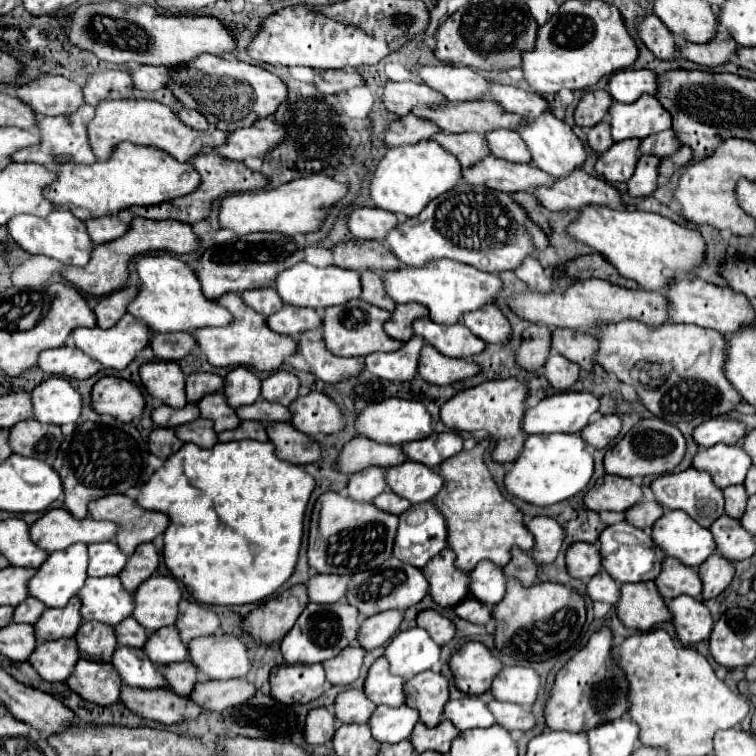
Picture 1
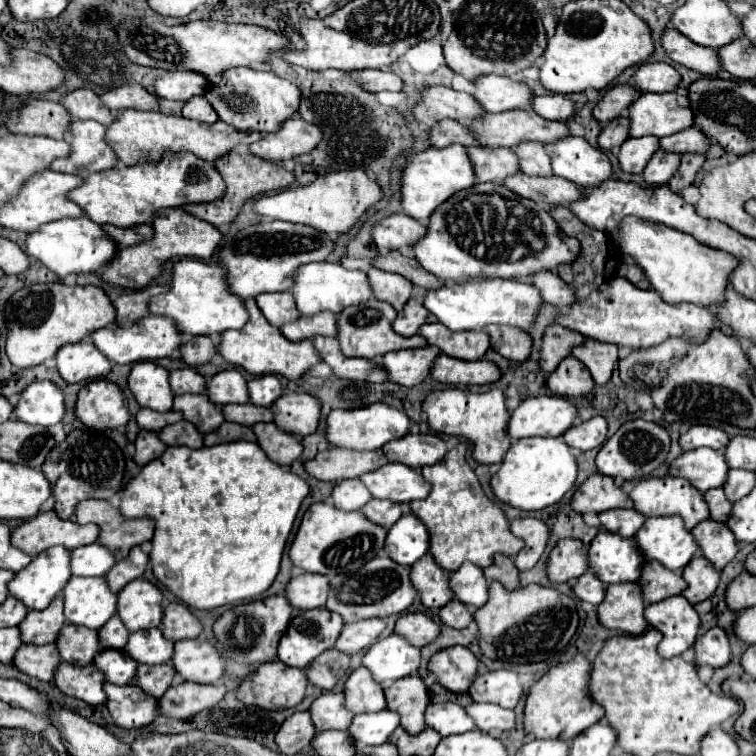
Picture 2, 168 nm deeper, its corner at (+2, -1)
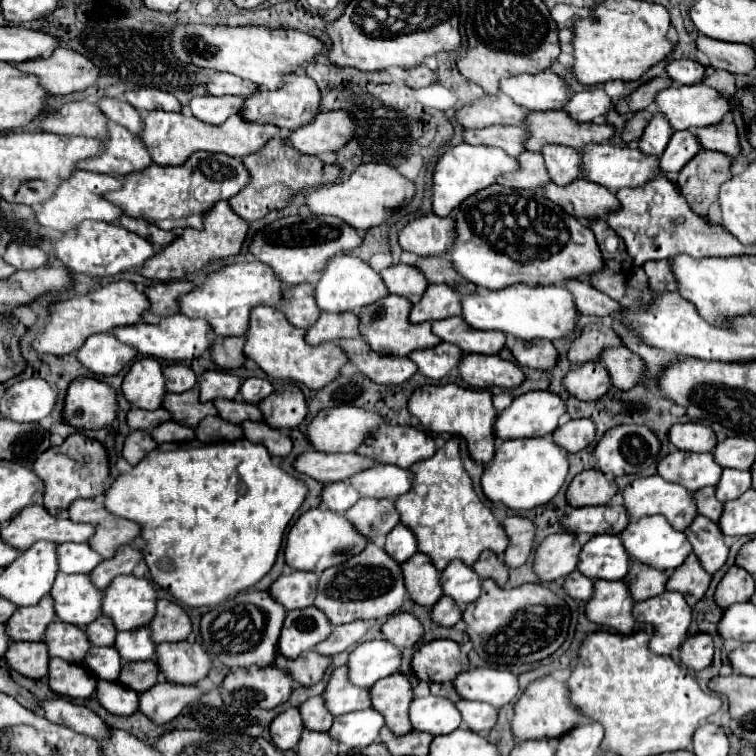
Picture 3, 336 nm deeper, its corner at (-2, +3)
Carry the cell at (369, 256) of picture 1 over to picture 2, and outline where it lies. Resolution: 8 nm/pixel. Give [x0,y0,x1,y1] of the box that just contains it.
[375,252,443,290]

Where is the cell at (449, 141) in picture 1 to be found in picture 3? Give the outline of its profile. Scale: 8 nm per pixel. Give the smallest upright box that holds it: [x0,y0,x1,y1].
[497,152,549,188]

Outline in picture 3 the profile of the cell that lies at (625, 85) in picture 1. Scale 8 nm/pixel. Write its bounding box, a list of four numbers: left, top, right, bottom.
[665,60,705,84]

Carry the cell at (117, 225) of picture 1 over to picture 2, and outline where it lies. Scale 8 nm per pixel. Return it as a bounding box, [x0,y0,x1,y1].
[103,224,155,248]

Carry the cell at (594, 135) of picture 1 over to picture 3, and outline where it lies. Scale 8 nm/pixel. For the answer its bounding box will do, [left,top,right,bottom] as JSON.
[621,110,653,144]

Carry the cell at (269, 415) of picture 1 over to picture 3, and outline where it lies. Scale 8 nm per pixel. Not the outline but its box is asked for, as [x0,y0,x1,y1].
[215,398,263,424]

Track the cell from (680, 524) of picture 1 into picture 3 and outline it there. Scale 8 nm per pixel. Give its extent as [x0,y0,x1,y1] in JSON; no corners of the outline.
[619,516,693,570]

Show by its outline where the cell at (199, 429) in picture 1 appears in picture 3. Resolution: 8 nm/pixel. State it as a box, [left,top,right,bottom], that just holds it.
[151,422,195,444]

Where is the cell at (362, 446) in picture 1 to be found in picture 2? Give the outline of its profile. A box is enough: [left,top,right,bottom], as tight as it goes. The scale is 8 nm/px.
[305,448,387,482]

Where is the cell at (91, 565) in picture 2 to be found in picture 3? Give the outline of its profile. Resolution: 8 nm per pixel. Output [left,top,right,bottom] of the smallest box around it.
[57,544,103,574]

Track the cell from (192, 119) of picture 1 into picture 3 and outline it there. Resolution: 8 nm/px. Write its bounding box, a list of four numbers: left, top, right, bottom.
[191,96,243,124]

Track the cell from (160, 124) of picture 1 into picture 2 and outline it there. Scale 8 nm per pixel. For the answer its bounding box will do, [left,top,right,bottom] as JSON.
[107,110,263,164]

